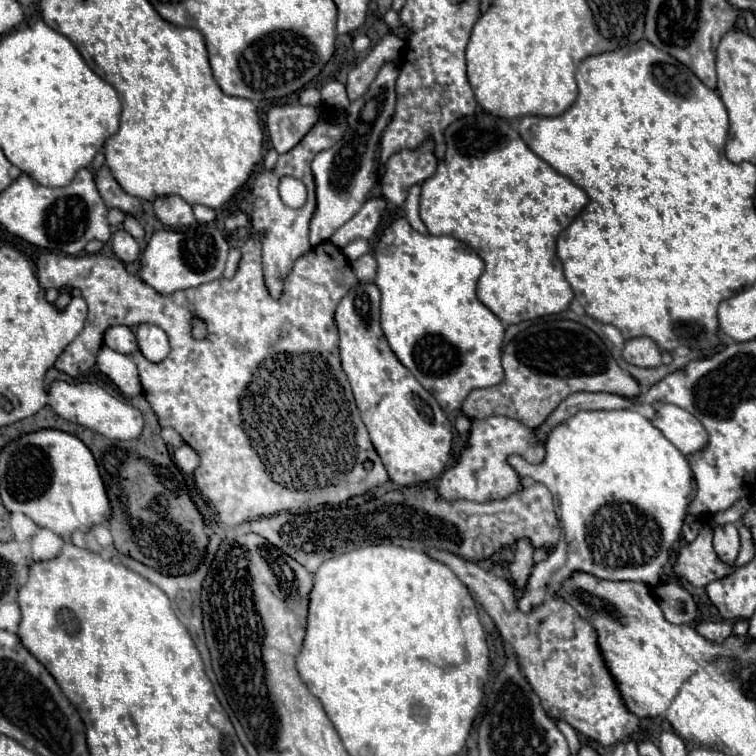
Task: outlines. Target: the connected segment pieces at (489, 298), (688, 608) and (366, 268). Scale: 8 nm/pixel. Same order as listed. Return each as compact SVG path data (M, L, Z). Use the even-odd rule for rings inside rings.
M477 111L471 117L451 123L445 131L445 141L447 153L443 161L439 161L437 173L421 185L421 219L429 233L451 235L485 259L485 273L477 283L477 297L503 323L513 325L565 311L573 299L573 289L565 281L555 243L557 235L567 229L589 203L587 193L537 157L521 135L511 129L507 119Z
M667 581L661 587L655 587L659 605L665 613L665 617L671 623L687 623L687 625L695 625L697 619L697 605L693 601L693 597L675 581Z
M367 253L367 255L359 257L357 261L353 261L351 267L353 267L353 271L355 271L355 275L359 277L361 283L373 283L375 281L377 261L375 261L375 257L371 253Z

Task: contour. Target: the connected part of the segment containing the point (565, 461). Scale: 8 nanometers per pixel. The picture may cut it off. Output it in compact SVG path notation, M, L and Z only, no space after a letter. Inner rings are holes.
M633 409L579 411L549 433L545 451L547 455L541 465L531 465L519 455L509 455L507 463L521 477L531 477L551 491L561 535L567 541L567 555L551 555L533 567L527 591L519 599L519 609L527 613L535 605L541 605L547 595L555 593L577 571L609 581L659 583L661 569L669 559L671 545L681 535L683 519L696 489L685 455L649 419Z

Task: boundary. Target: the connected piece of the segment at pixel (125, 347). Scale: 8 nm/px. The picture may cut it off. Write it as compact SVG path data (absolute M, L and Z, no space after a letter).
M109 327L103 335L103 343L107 347L111 347L113 351L119 351L119 353L133 353L137 351L137 339L135 339L135 333L133 329L129 327Z

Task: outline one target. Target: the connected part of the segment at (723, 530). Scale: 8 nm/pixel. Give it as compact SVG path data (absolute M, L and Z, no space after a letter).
M733 523L719 525L713 529L713 547L715 553L721 557L725 563L733 563L737 553L739 553L739 533Z

